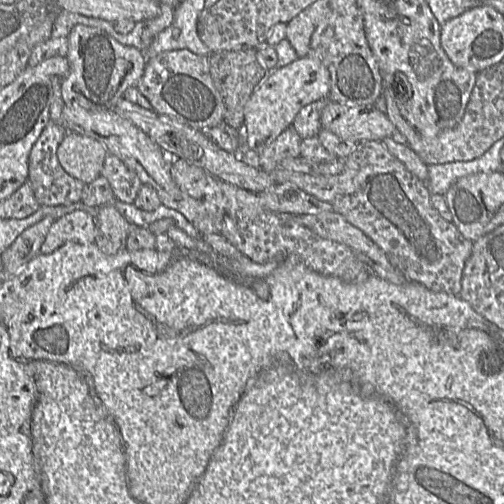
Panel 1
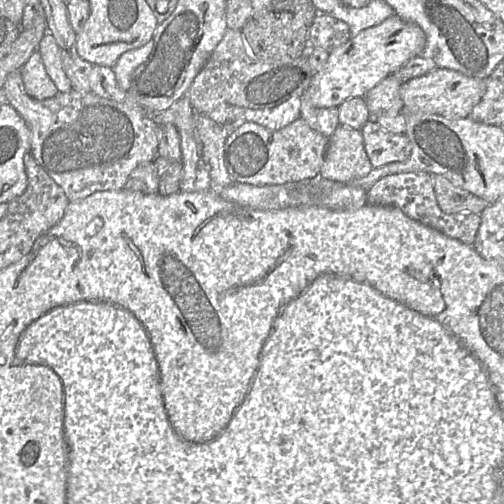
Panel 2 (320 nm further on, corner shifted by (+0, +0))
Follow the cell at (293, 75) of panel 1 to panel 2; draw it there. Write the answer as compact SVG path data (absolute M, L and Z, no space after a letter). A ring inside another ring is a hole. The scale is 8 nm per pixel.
M393 14L381 24L361 31L346 43L329 51L325 66L315 73L307 88L312 104L317 108L332 108L338 107L347 99L364 97L405 63L421 56L425 45L426 35L421 27Z

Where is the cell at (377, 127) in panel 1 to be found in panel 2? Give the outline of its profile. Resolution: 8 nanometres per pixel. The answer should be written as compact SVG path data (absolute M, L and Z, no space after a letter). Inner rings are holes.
M437 68L434 71L404 82L400 96L404 102L402 113L425 112L450 119L469 117L486 91L486 79L468 77L460 72Z

